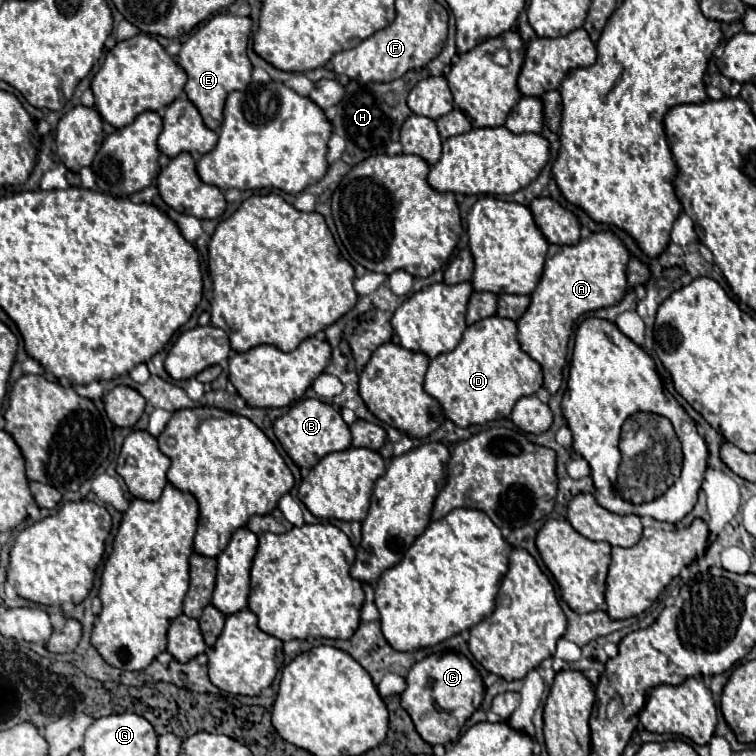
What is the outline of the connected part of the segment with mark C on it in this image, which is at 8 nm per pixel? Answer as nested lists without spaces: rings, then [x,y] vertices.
[[[456,652],[430,654],[416,662],[406,676],[406,690],[402,692],[402,708],[412,716],[418,734],[432,746],[454,742],[472,712],[484,700],[484,684],[480,672],[472,662]]]

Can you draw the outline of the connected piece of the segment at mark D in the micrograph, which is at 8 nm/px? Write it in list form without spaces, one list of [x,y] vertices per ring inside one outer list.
[[[488,316],[464,330],[462,342],[446,354],[430,360],[424,390],[444,408],[446,418],[456,426],[486,424],[490,420],[508,418],[514,404],[542,386],[542,368],[518,344],[518,328],[510,318]]]

